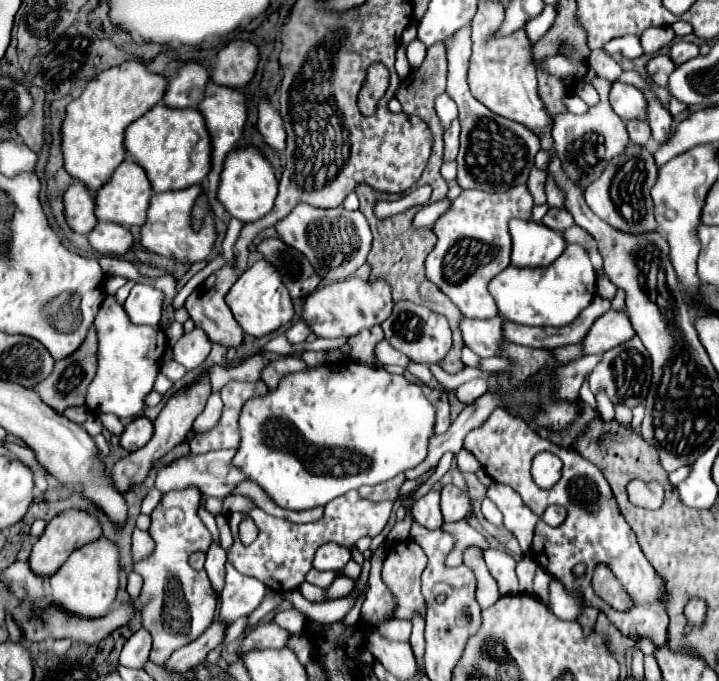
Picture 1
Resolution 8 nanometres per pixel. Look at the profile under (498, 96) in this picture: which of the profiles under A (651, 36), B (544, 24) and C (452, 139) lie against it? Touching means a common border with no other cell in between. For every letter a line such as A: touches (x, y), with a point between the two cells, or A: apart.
A: apart
B: touches (526, 39)
C: apart

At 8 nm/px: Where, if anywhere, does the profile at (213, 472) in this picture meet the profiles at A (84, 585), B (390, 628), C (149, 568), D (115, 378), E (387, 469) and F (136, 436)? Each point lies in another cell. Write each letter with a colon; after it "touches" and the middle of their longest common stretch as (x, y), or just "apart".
A: apart
B: apart
C: touches (184, 488)
D: apart
E: touches (238, 465)
F: apart

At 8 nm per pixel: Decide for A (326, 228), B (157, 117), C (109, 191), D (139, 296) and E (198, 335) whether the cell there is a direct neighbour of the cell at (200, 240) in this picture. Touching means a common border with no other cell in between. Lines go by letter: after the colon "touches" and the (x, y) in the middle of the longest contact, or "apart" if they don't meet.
A: apart
B: touches (178, 189)
C: touches (146, 209)
D: apart
E: apart

